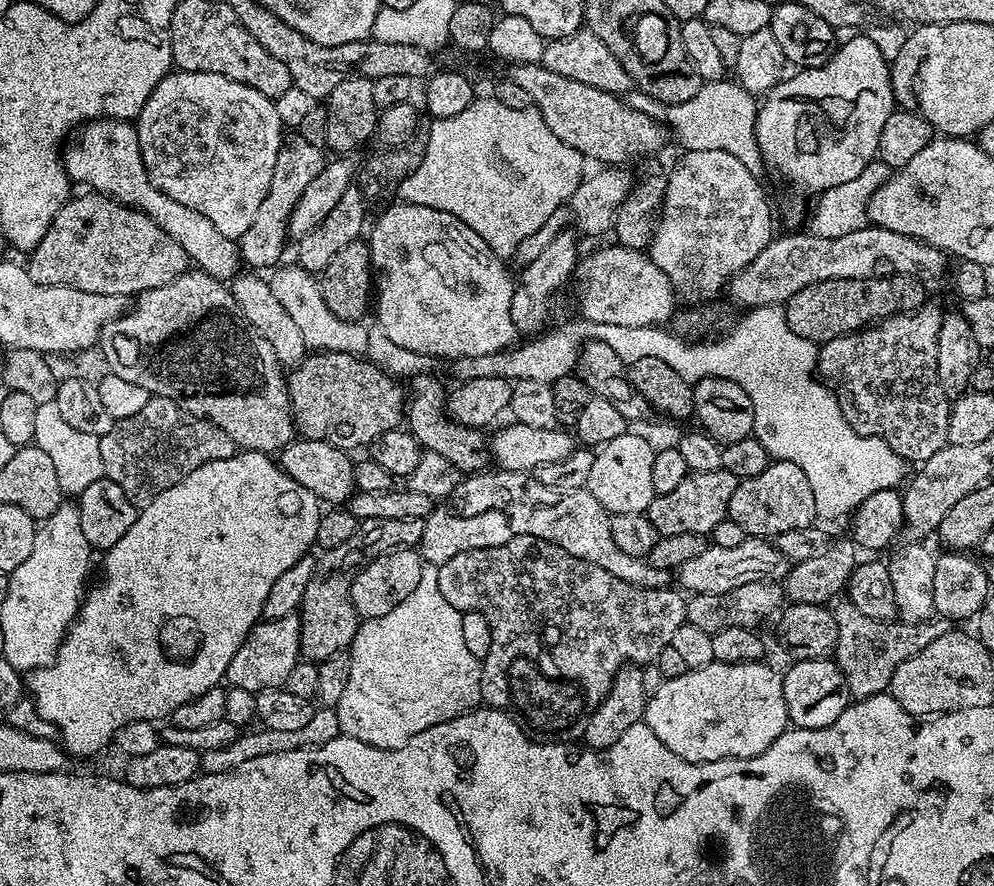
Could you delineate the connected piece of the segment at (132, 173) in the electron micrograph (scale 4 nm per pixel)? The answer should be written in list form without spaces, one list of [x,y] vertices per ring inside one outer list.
[[[111,118],[89,120],[75,136],[76,141],[72,145],[69,143],[62,152],[69,181],[89,184],[87,187],[91,191],[111,196],[120,204],[128,204],[145,212],[186,250],[189,261],[199,271],[210,274],[215,280],[228,282],[237,275],[239,268],[236,267],[242,264],[237,241],[226,238],[226,234],[222,234],[222,230],[218,230],[210,218],[198,214],[198,210],[190,210],[190,206],[174,202],[174,198],[158,190],[158,186],[148,179],[135,123]]]

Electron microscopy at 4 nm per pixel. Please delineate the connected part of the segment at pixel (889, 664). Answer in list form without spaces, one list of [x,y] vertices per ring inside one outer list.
[[[847,598],[841,599],[832,608],[832,613],[834,622],[838,622],[838,642],[834,659],[846,678],[850,694],[856,700],[887,693],[894,678],[894,670],[898,670],[898,666],[902,666],[906,658],[914,658],[918,650],[926,650],[926,646],[930,646],[934,638],[942,638],[942,634],[953,631],[954,628],[953,621],[943,618],[936,618],[924,624],[866,618],[866,614],[862,614],[862,610],[858,610],[858,606],[854,606]]]

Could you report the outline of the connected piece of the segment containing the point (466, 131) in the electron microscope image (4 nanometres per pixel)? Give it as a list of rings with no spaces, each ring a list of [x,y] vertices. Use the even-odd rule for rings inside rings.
[[[476,98],[473,99],[470,106],[466,106],[466,110],[462,110],[462,114],[454,114],[454,118],[431,121],[430,138],[429,144],[426,146],[425,157],[422,158],[421,165],[401,182],[398,196],[405,204],[430,206],[430,210],[442,210],[446,214],[454,214],[454,218],[466,222],[466,226],[470,226],[470,230],[474,230],[474,234],[478,234],[478,238],[482,238],[482,242],[486,242],[486,246],[490,246],[490,250],[494,250],[494,254],[498,254],[501,258],[512,258],[515,257],[518,246],[522,246],[522,242],[526,242],[526,238],[530,238],[530,234],[534,234],[542,227],[550,218],[550,214],[554,214],[571,201],[574,190],[578,190],[580,181],[586,175],[584,164],[586,165],[585,157],[581,156],[578,150],[566,146],[566,142],[559,140],[554,134],[554,130],[550,130],[550,126],[546,126],[542,114],[537,112],[535,107],[526,110],[510,110],[510,106],[502,106],[502,102],[497,100]]]

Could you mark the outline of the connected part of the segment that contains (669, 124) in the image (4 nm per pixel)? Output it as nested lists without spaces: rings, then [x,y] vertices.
[[[725,78],[701,83],[694,98],[677,104],[658,102],[656,98],[650,98],[639,90],[623,93],[622,99],[631,108],[638,110],[638,114],[646,114],[654,122],[663,124],[675,139],[676,136],[680,139],[681,149],[689,152],[726,150],[726,154],[734,154],[734,158],[738,158],[738,162],[742,162],[746,170],[757,174],[765,171],[766,165],[756,137],[758,100],[738,82]]]

